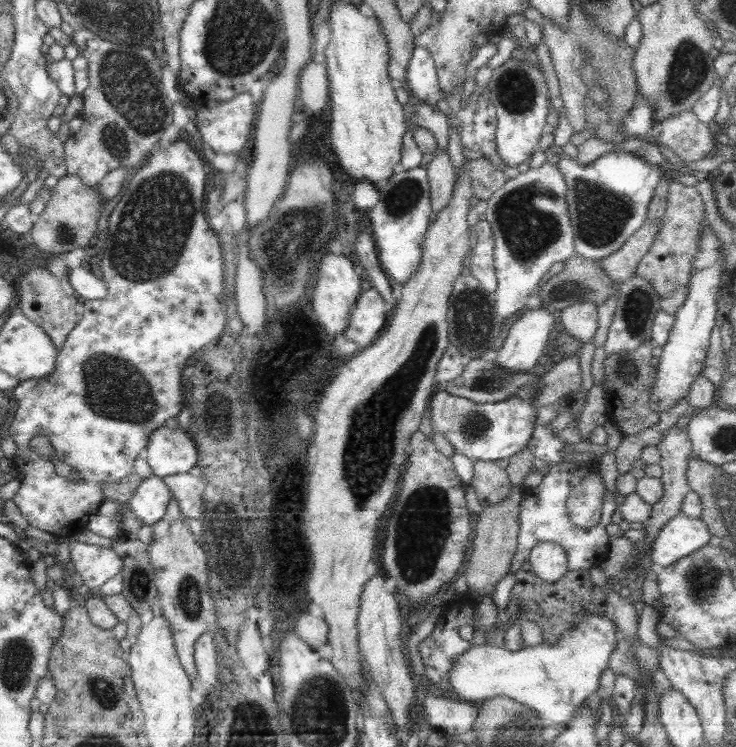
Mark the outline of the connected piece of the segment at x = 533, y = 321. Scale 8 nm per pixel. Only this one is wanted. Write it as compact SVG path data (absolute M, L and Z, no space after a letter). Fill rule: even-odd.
M540 305L536 309L527 308L514 317L508 324L508 334L505 336L502 348L493 353L495 355L494 361L500 367L506 367L510 371L526 373L526 371L536 370L542 357L548 353L548 344L550 344L553 333L559 330L558 316L553 311Z

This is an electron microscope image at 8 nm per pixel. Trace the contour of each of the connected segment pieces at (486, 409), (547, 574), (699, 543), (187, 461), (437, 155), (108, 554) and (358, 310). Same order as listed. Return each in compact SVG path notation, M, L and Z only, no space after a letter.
M542 380L532 386L524 386L514 396L500 403L477 403L466 397L452 395L437 386L430 396L430 422L434 433L442 434L458 454L470 460L497 461L509 459L527 446L535 430L536 408L532 399L536 397Z
M540 542L532 548L527 558L536 573L544 582L558 582L566 574L567 565L566 552L553 542Z
M676 515L662 525L660 534L652 541L650 560L655 569L674 564L678 559L710 542L711 534L701 518Z
M163 425L152 431L143 454L159 477L188 473L198 462L196 446L186 432Z
M438 148L433 155L434 159L425 170L431 189L431 210L436 216L452 201L456 178L447 152Z
M59 537L58 543L66 542L70 546L71 560L76 566L76 572L82 582L94 590L98 590L106 581L120 573L123 567L123 560L112 547L101 547L95 544L80 543L74 537Z
M375 289L362 292L350 312L350 324L344 337L354 341L358 350L364 349L384 328L389 310L389 306Z

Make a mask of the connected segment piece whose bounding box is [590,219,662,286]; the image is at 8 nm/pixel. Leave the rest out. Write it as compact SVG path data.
M646 220L644 222L644 225L636 232L634 233L614 254L610 254L610 256L606 256L606 258L600 258L600 260L593 260L590 259L590 261L596 261L598 265L602 266L602 269L606 271L606 273L609 275L609 278L615 282L615 286L620 286L621 282L623 282L626 278L630 278L633 275L635 275L637 264L642 260L643 256L652 248L652 244L654 244L654 240L656 240L656 236L658 236L658 233L660 233L662 224L659 220Z

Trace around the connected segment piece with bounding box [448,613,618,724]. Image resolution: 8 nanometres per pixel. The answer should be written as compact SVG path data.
M588 613L573 628L562 632L560 639L552 645L544 642L539 646L525 646L518 651L494 648L487 643L472 646L462 655L455 657L455 664L452 664L448 672L451 690L455 693L456 700L470 703L506 696L532 708L548 724L568 723L573 711L580 708L589 696L598 691L602 672L609 668L610 658L618 645L616 629L613 619L605 614Z

